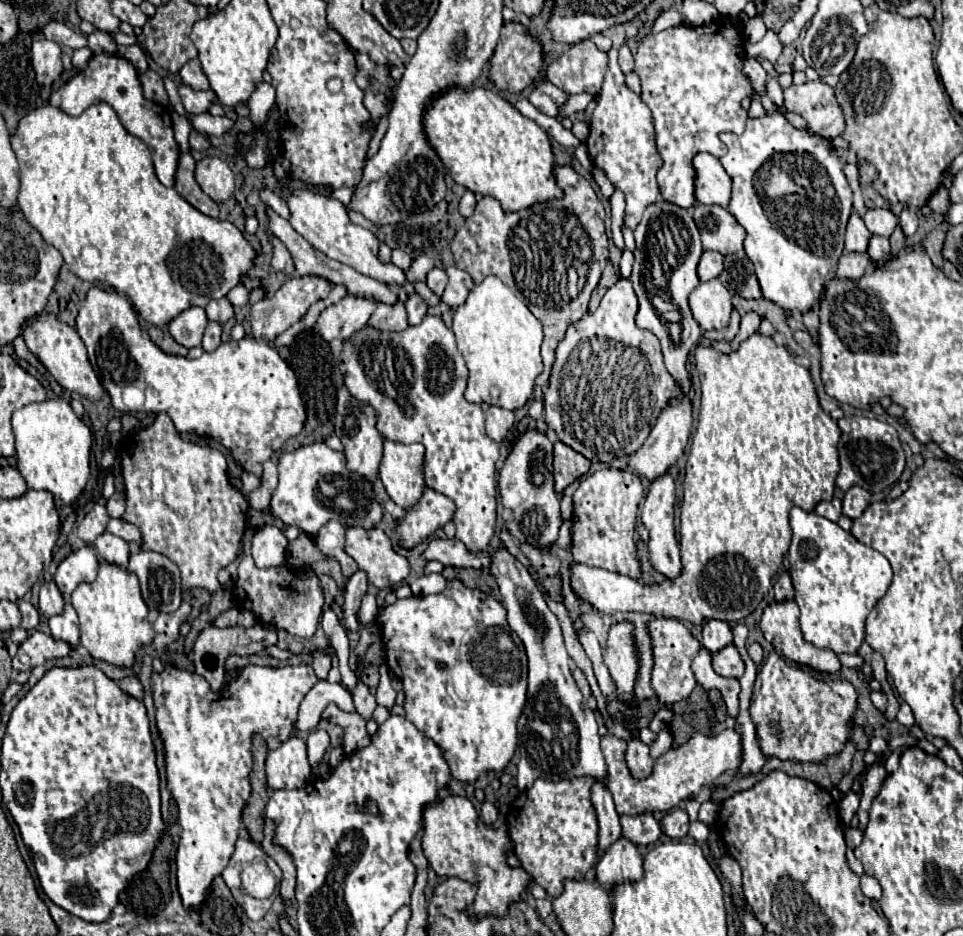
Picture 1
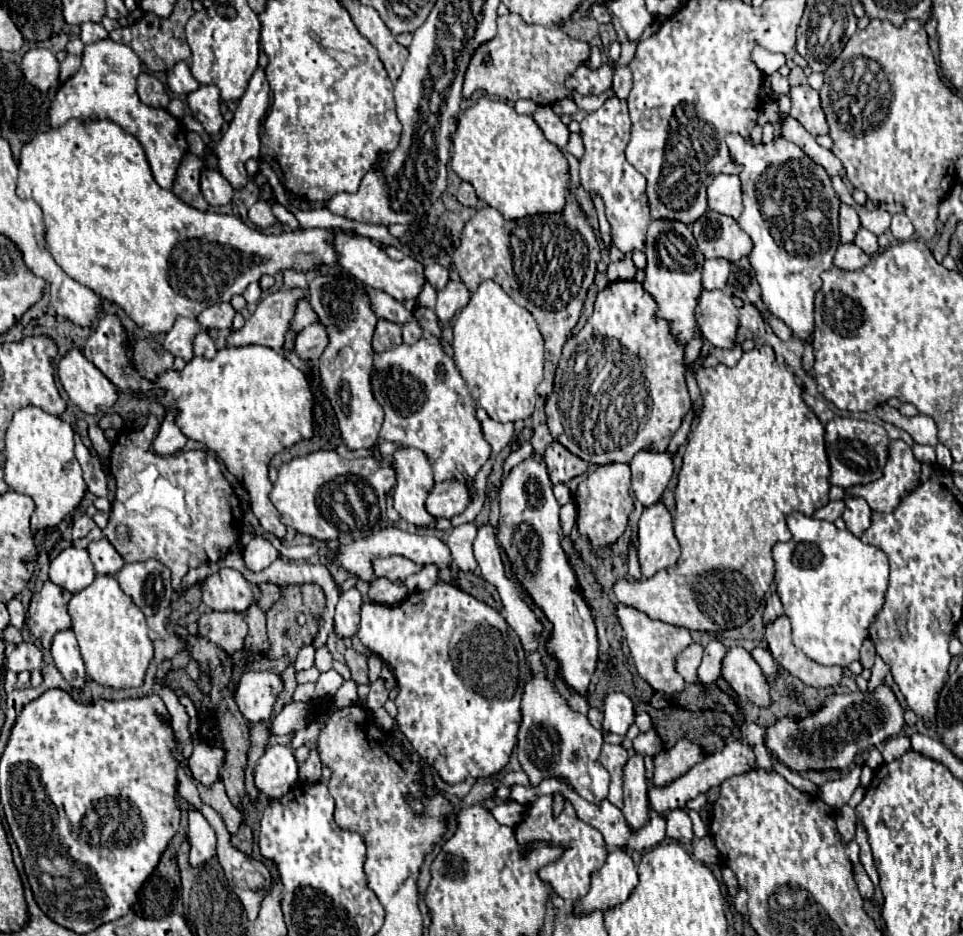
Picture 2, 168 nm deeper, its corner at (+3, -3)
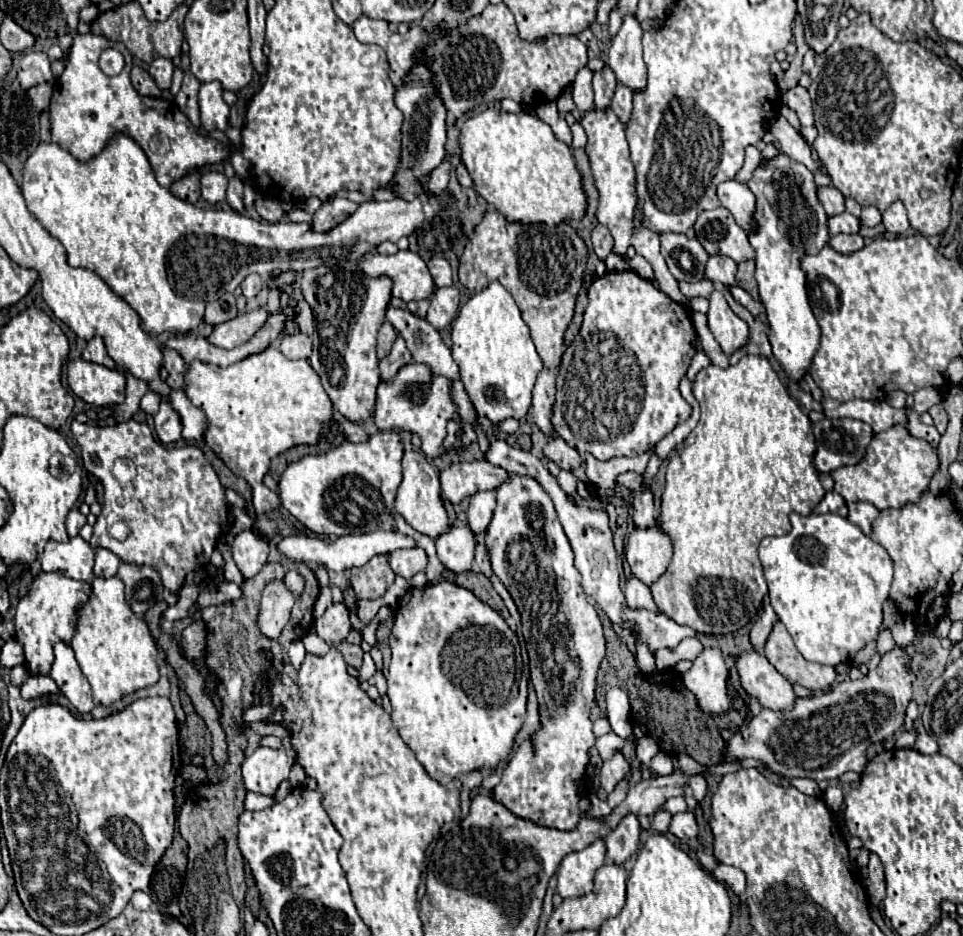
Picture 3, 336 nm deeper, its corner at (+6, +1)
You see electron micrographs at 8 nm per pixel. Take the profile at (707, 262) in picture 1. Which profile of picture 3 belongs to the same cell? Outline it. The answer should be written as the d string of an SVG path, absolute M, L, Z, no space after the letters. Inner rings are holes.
M714 255L708 259L706 263L706 273L704 277L716 285L732 285L734 283L734 271L736 271L736 263L730 257L724 255Z

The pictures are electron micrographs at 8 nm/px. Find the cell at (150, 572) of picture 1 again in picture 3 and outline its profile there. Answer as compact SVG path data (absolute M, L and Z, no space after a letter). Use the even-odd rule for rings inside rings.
M122 563L116 575L126 585L126 601L138 617L144 617L152 605L162 601L164 585L154 567Z

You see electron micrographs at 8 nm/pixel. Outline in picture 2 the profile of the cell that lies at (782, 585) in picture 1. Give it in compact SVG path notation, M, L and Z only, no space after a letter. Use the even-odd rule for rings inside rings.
M773 593L773 595L769 597L769 601L767 601L765 611L763 611L763 623L769 625L769 623L773 623L779 615L783 615L783 607L781 607L781 601L779 601L777 593Z

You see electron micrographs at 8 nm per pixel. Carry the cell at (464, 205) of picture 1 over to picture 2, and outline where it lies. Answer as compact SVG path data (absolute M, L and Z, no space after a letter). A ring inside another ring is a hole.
M467 181L461 183L461 187L459 187L459 191L457 191L457 199L459 199L463 205L467 205L467 207L477 207L477 205L479 205L479 199L477 199L477 195L475 195L473 185L467 183Z

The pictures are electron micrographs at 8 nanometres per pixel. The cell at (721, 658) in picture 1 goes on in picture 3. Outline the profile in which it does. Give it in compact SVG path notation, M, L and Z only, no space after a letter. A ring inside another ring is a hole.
M756 651L740 653L736 657L736 671L742 689L756 697L762 707L772 711L786 711L794 705L796 695L790 681L780 675L764 655Z

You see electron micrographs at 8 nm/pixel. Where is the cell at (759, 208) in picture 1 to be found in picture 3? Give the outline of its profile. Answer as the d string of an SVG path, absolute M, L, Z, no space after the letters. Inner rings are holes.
M778 153L772 159L760 163L746 187L756 195L754 229L748 239L756 251L756 281L760 289L760 301L766 307L770 323L770 343L774 357L780 361L790 381L800 381L810 367L810 361L820 343L820 327L812 315L806 291L806 273L800 259L804 255L816 255L830 241L828 215L818 199L818 185L814 173L802 163L792 161L788 155Z

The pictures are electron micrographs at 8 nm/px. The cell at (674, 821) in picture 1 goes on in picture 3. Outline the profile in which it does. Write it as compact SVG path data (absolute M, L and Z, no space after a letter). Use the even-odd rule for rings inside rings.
M690 811L686 813L676 813L672 815L672 821L670 821L670 833L674 833L678 839L682 841L688 841L688 839L694 839L698 835L698 825L696 825L696 819Z

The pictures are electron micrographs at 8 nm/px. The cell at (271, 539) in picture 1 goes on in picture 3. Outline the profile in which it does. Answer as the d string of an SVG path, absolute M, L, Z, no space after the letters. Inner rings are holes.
M254 531L238 533L232 545L232 557L246 579L254 577L262 569L262 565L268 559L268 553L270 553L268 541Z

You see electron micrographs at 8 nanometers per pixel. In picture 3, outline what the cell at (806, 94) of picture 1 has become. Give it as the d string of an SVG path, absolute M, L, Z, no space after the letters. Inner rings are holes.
M796 85L794 89L788 89L786 105L792 111L796 111L798 119L800 119L800 125L804 125L804 127L814 125L814 113L812 113L812 101L810 101L808 89L804 89L800 85Z

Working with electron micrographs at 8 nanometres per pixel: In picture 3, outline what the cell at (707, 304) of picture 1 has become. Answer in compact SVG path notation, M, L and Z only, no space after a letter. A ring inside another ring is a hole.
M714 289L710 295L710 309L706 313L708 327L714 333L716 341L720 343L726 355L732 355L740 349L748 339L748 325L728 307L724 293Z

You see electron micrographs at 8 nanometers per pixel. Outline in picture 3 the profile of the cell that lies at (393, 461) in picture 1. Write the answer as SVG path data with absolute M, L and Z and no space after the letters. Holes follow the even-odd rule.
M406 449L402 457L402 469L404 469L404 479L396 493L396 511L418 533L424 533L432 539L446 533L450 529L450 523L448 523L448 515L440 499L440 481L438 481L438 473L434 471L434 467L426 461L424 453L416 449Z

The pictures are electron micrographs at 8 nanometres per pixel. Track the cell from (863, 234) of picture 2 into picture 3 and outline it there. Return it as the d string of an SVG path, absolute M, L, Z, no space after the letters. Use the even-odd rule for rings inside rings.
M846 211L842 215L830 217L830 233L832 235L838 235L838 233L856 235L856 233L860 233L860 219L850 215L850 213L846 213Z

